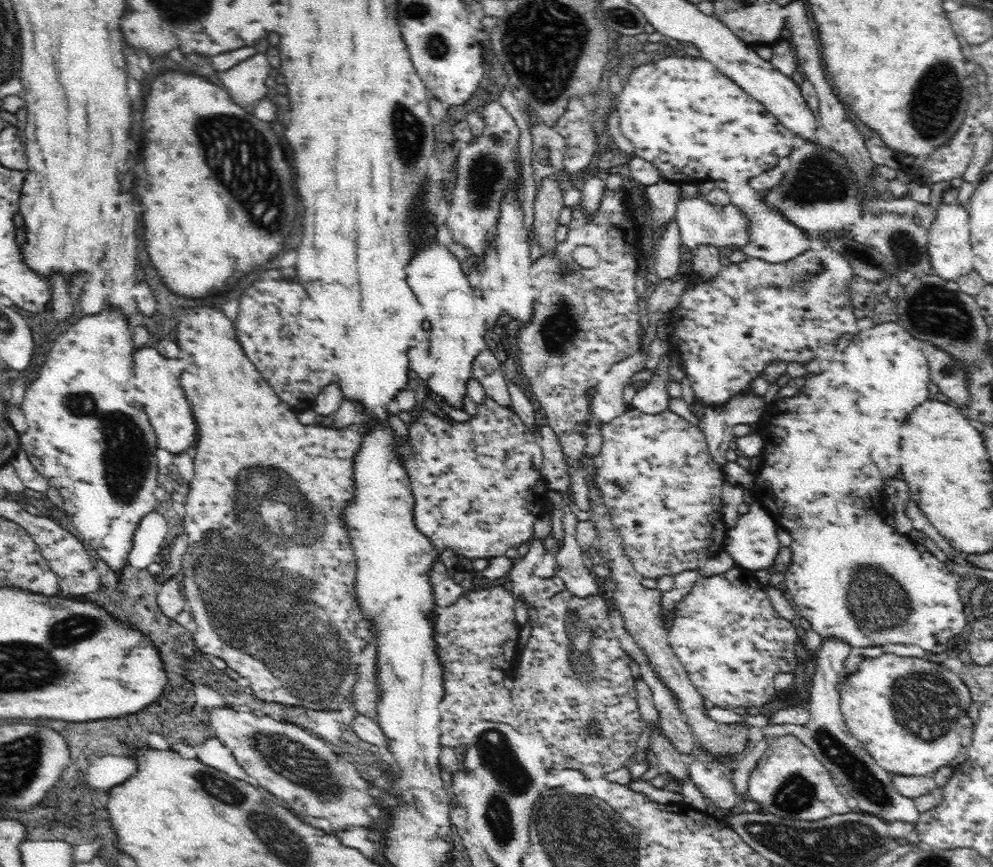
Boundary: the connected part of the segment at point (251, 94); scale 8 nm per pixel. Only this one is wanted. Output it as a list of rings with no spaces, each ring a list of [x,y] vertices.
[[[254,54],[252,58],[232,66],[229,70],[217,74],[221,86],[229,97],[244,110],[254,110],[252,104],[262,100],[268,90],[264,80],[268,78],[270,66],[264,54]]]

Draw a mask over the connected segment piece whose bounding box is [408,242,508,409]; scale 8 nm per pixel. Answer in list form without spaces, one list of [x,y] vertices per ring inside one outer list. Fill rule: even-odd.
[[[438,242],[432,244],[432,248],[424,248],[424,252],[420,252],[416,256],[416,260],[412,260],[412,264],[408,264],[408,284],[409,288],[414,290],[418,302],[430,322],[430,340],[436,342],[436,344],[430,344],[428,348],[429,358],[434,358],[440,368],[442,368],[442,374],[454,374],[454,376],[430,376],[430,380],[425,381],[429,392],[435,392],[437,396],[443,398],[445,404],[449,404],[456,409],[463,409],[464,399],[466,396],[466,384],[468,380],[473,378],[472,365],[476,354],[480,354],[480,351],[486,348],[485,332],[492,328],[498,318],[506,312],[508,306],[496,306],[496,290],[490,286],[492,292],[482,292],[482,296],[478,297],[474,295],[473,288],[468,283],[467,277],[462,275],[462,269],[460,269],[460,263],[456,262],[456,258],[452,256],[450,251],[446,250],[444,246],[440,246]]]

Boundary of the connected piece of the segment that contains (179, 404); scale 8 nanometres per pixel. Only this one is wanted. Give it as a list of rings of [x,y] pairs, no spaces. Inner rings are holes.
[[[147,344],[142,350],[134,352],[134,386],[142,392],[148,394],[156,410],[144,410],[150,424],[154,426],[154,432],[158,436],[158,446],[172,452],[180,454],[188,448],[195,446],[197,440],[197,426],[191,406],[183,388],[177,383],[176,376],[172,374],[168,365],[168,358],[161,355],[152,345]]]

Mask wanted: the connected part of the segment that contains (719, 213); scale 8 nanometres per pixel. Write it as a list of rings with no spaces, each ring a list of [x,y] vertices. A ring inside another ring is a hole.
[[[682,198],[676,206],[675,221],[680,231],[681,242],[690,251],[691,256],[698,245],[714,247],[732,246],[734,250],[742,250],[748,244],[747,219],[741,216],[740,209],[729,206],[709,204],[700,198]]]

